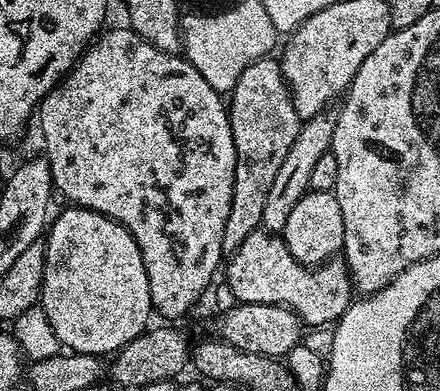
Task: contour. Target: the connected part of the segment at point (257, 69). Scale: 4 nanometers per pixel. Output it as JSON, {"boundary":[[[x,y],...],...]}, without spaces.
{"boundary":[[[278,57],[257,60],[241,72],[241,80],[237,80],[235,87],[229,91],[229,117],[235,149],[235,179],[223,237],[223,253],[227,256],[241,248],[241,243],[262,227],[269,187],[285,156],[289,156],[293,140],[297,140],[299,135],[301,120],[297,116],[297,108],[293,108],[291,89],[287,86]]]}

